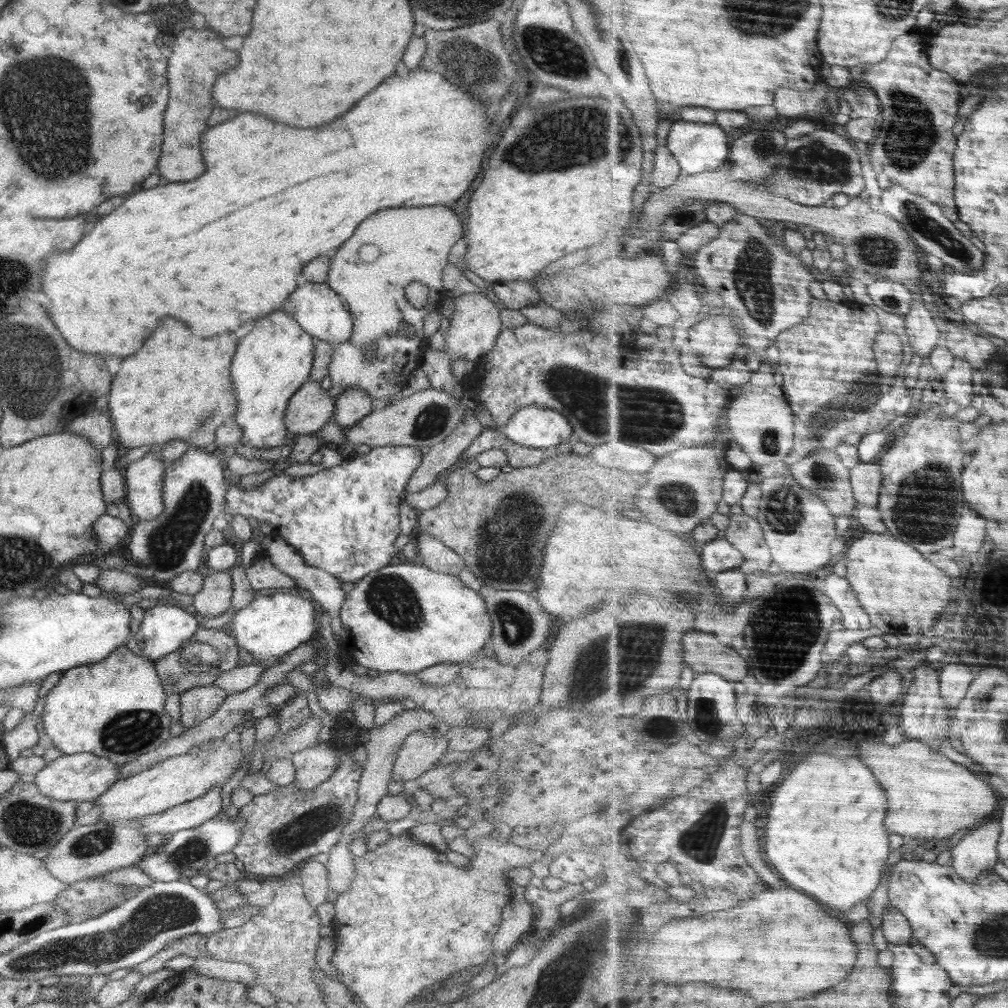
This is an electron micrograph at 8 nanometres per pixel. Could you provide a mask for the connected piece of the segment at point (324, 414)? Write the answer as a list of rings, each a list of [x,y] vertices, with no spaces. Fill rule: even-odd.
[[[308,380],[290,397],[283,421],[290,433],[308,435],[330,422],[334,411],[334,397],[319,382]]]

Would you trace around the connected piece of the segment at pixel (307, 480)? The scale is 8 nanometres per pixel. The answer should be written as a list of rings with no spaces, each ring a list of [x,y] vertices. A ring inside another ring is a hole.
[[[378,446],[372,447],[372,450],[368,454],[352,456],[348,459],[344,459],[342,464],[334,466],[334,468],[328,468],[318,472],[310,477],[302,477],[296,479],[290,475],[286,475],[284,472],[280,472],[278,476],[270,478],[268,481],[264,482],[260,487],[252,489],[252,491],[244,492],[240,490],[240,482],[238,479],[231,480],[231,485],[226,486],[226,495],[224,495],[224,514],[228,514],[228,519],[231,520],[235,516],[240,515],[242,518],[253,518],[261,522],[266,522],[270,528],[273,528],[275,533],[278,533],[280,537],[290,545],[293,546],[305,560],[306,564],[309,566],[314,566],[320,568],[328,573],[332,574],[340,582],[346,583],[356,583],[360,581],[364,576],[371,574],[374,570],[380,570],[384,566],[390,565],[393,561],[398,560],[399,549],[394,547],[394,541],[398,538],[401,532],[399,527],[399,506],[402,500],[400,496],[404,497],[406,494],[406,486],[410,481],[410,478],[414,475],[416,468],[420,466],[425,450],[420,450],[418,448],[413,448],[412,446]]]

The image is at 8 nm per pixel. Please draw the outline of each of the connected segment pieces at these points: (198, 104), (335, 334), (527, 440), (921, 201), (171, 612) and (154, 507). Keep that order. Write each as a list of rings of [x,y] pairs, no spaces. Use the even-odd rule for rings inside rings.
[[[186,28],[178,34],[168,58],[169,99],[164,117],[164,146],[158,162],[158,174],[170,182],[188,182],[204,174],[204,162],[200,152],[200,136],[208,128],[208,116],[212,112],[212,86],[224,70],[238,64],[238,52],[224,48],[220,36],[212,30]]]
[[[297,278],[296,290],[289,294],[286,301],[294,306],[293,317],[312,338],[329,342],[334,346],[346,342],[353,333],[353,322],[350,312],[346,308],[339,294],[334,292],[326,283],[315,283]]]
[[[536,405],[518,409],[501,430],[511,442],[534,449],[554,449],[573,438],[565,416]]]
[[[892,182],[883,191],[881,197],[881,208],[892,215],[896,220],[905,224],[907,232],[922,248],[924,255],[935,255],[946,269],[957,270],[966,274],[976,274],[984,268],[987,254],[984,254],[971,238],[966,238],[964,232],[956,228],[953,220],[950,220],[943,208],[932,202],[929,198],[910,192],[905,186]]]
[[[159,598],[155,602],[145,605],[145,614],[140,624],[140,629],[126,642],[127,649],[134,654],[148,657],[152,662],[176,652],[182,644],[198,630],[199,622],[195,615],[190,615],[181,606],[173,603],[168,598]]]
[[[155,448],[140,460],[123,466],[126,487],[124,501],[136,520],[147,521],[162,516],[165,468]]]

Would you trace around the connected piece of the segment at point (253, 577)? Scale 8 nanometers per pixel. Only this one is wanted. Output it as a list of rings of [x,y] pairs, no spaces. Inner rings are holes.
[[[261,548],[252,566],[245,572],[250,588],[259,593],[263,593],[266,589],[272,588],[298,588],[292,578],[288,578],[286,574],[282,574],[282,572],[272,564],[270,557],[267,555],[267,551],[267,548]]]

